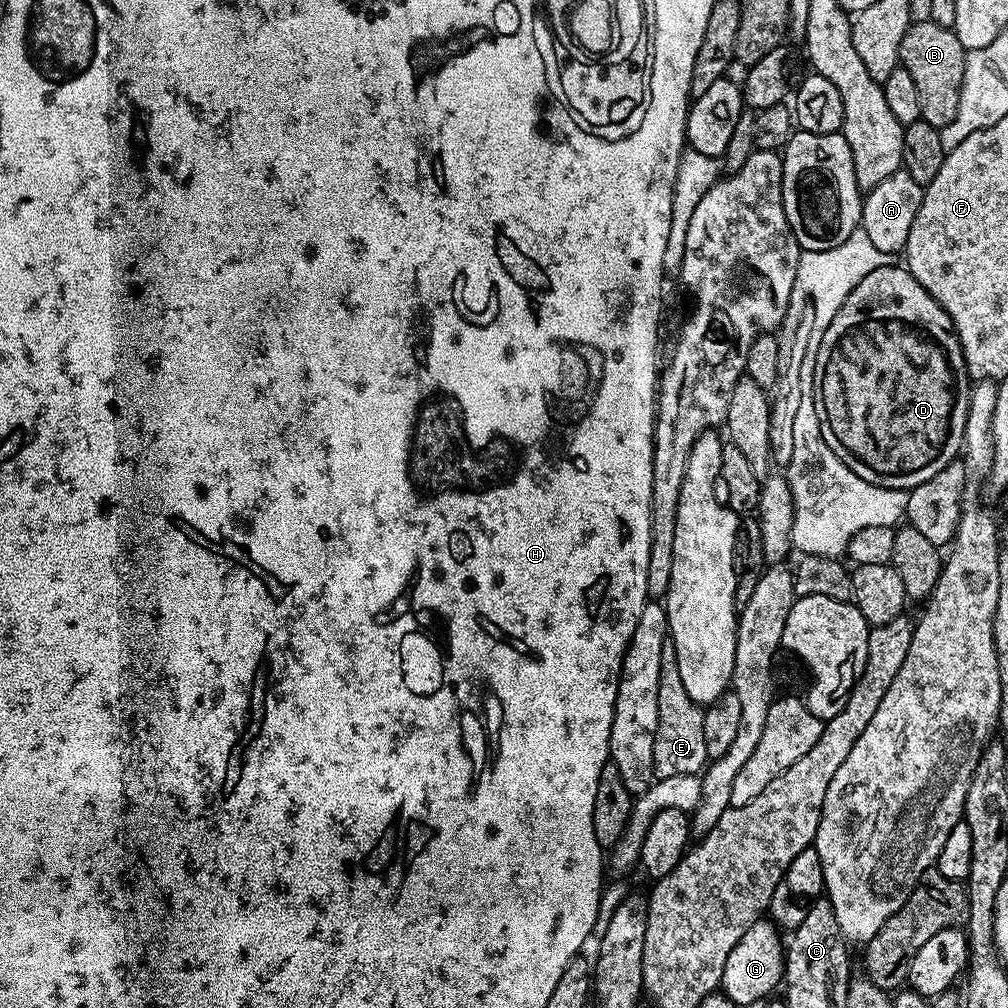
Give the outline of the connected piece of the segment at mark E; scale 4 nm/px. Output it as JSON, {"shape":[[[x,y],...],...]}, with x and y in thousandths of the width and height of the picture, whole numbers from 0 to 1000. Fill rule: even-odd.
{"shape":[[[666,637],[657,641],[657,661],[653,669],[653,720],[649,732],[649,771],[651,774],[669,769],[697,767],[703,757],[700,735],[696,724],[698,702],[681,688],[677,672],[673,669],[673,657]]]}

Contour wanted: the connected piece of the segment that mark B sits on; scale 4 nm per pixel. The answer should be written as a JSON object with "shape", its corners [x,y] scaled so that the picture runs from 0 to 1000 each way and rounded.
{"shape":[[[910,20],[899,30],[899,38],[895,38],[893,47],[893,63],[907,77],[911,98],[915,101],[913,117],[923,121],[923,125],[935,128],[946,121],[946,113],[950,113],[950,101],[954,93],[954,77],[956,76],[956,58],[958,49],[950,42],[947,31],[938,26],[931,26],[927,21]]]}

